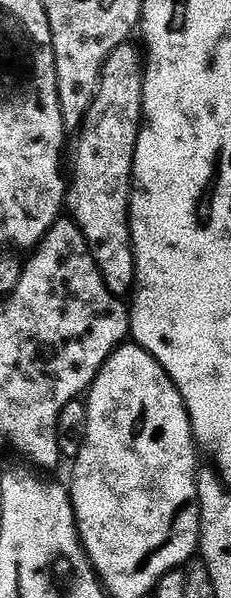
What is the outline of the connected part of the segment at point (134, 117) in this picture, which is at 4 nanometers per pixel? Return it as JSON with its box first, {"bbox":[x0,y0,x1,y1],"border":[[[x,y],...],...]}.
{"bbox":[65,43,144,299],"border":[[[134,43],[116,47],[108,55],[98,89],[74,145],[74,170],[68,173],[65,208],[80,227],[104,279],[104,287],[122,299],[134,287],[134,250],[130,248],[130,190],[138,132],[142,129],[144,57]]]}

